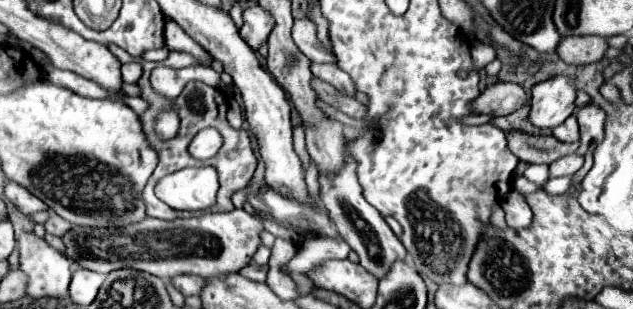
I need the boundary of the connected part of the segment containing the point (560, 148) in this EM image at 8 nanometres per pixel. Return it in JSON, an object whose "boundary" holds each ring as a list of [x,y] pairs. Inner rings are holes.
{"boundary":[[[518,129],[504,131],[510,151],[526,163],[550,165],[560,157],[566,157],[578,149],[576,143],[562,143],[552,135],[532,135]]]}

